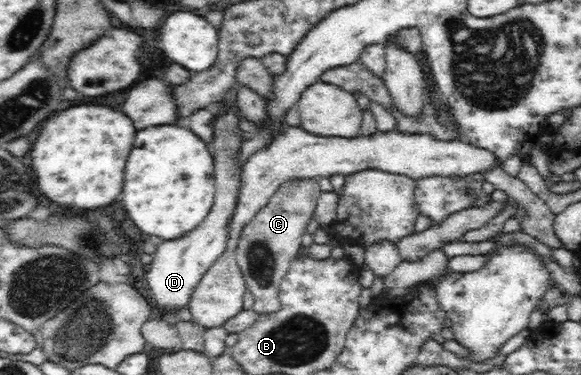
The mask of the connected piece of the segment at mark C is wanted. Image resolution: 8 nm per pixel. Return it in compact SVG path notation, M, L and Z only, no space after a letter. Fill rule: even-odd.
M305 179L285 183L268 201L268 204L260 209L259 213L249 222L249 225L245 225L245 229L241 230L236 253L237 264L238 268L241 269L242 279L245 280L246 290L253 294L255 298L252 311L258 314L277 313L281 310L282 304L279 300L280 283L287 275L293 259L302 250L303 235L306 234L307 226L317 205L317 199L319 199L322 192L318 182L318 179Z

